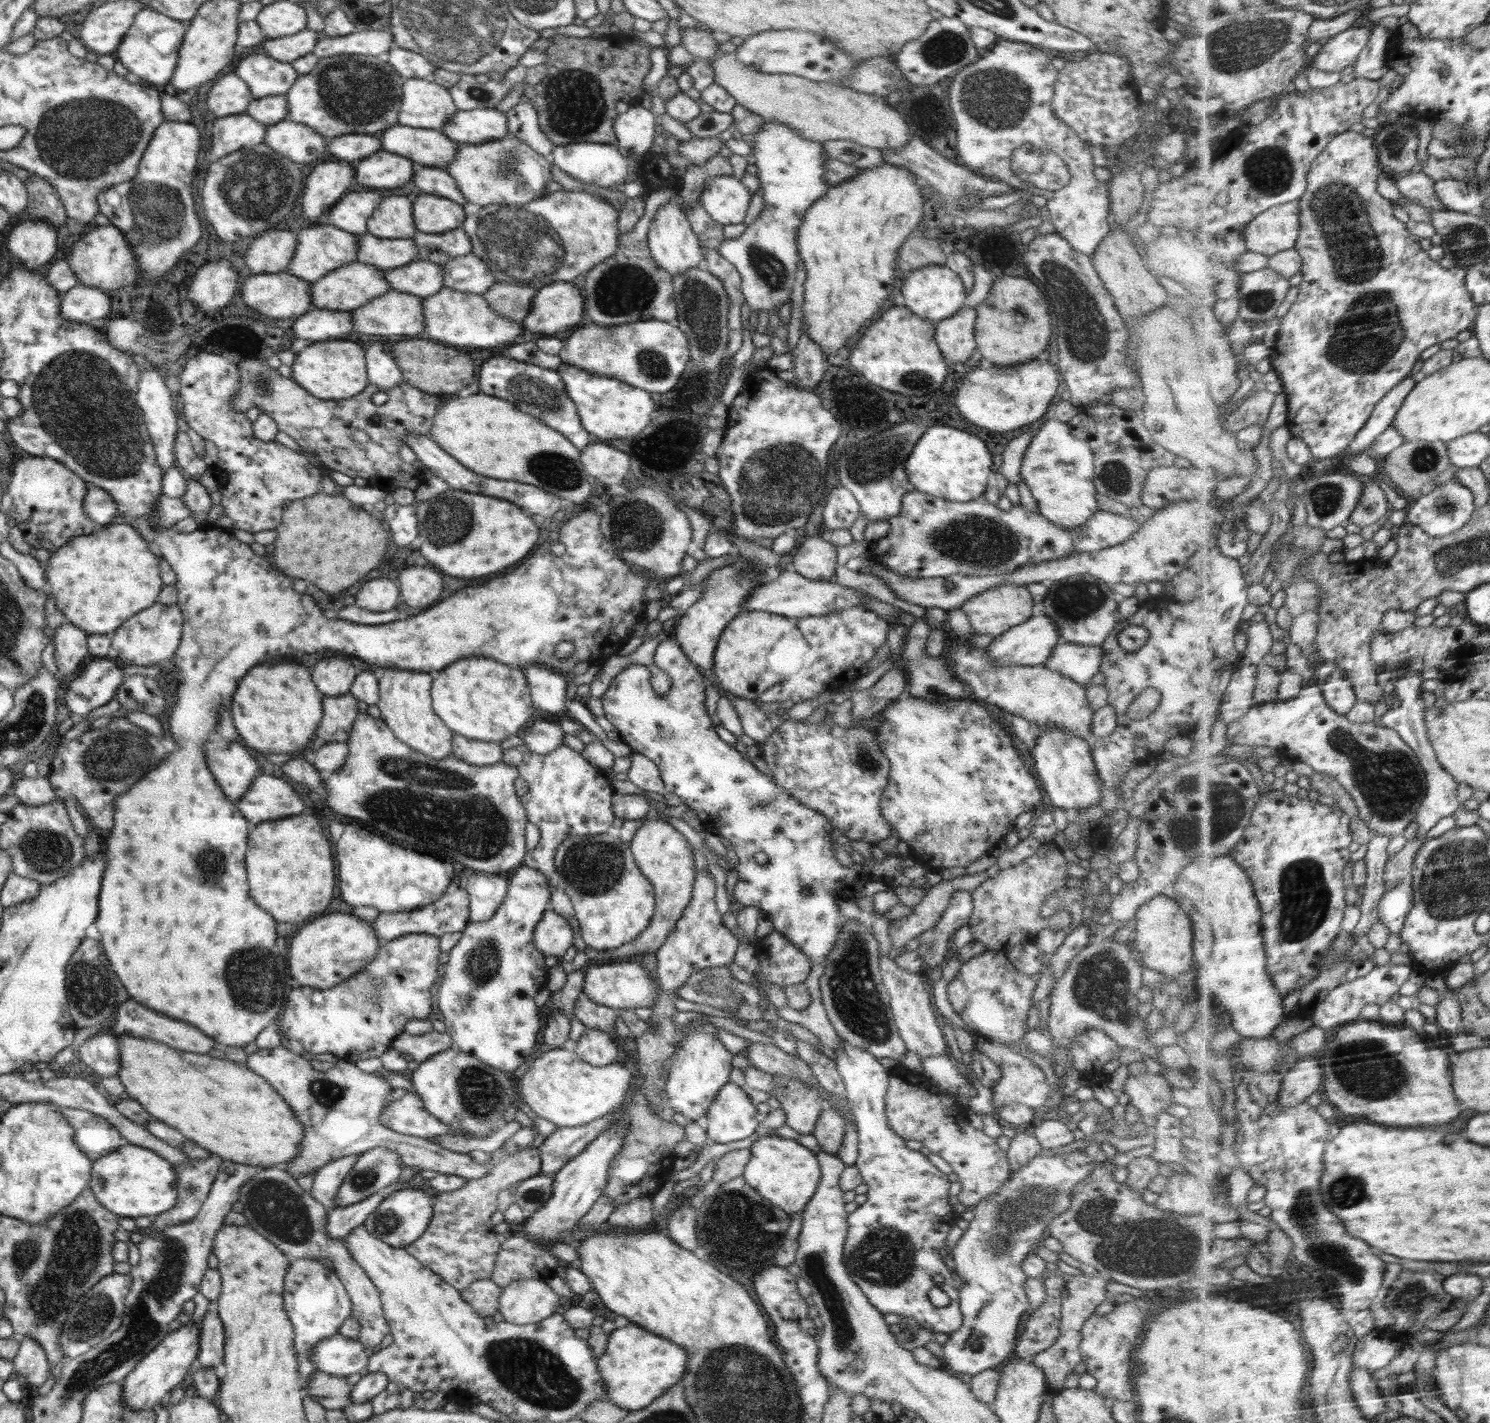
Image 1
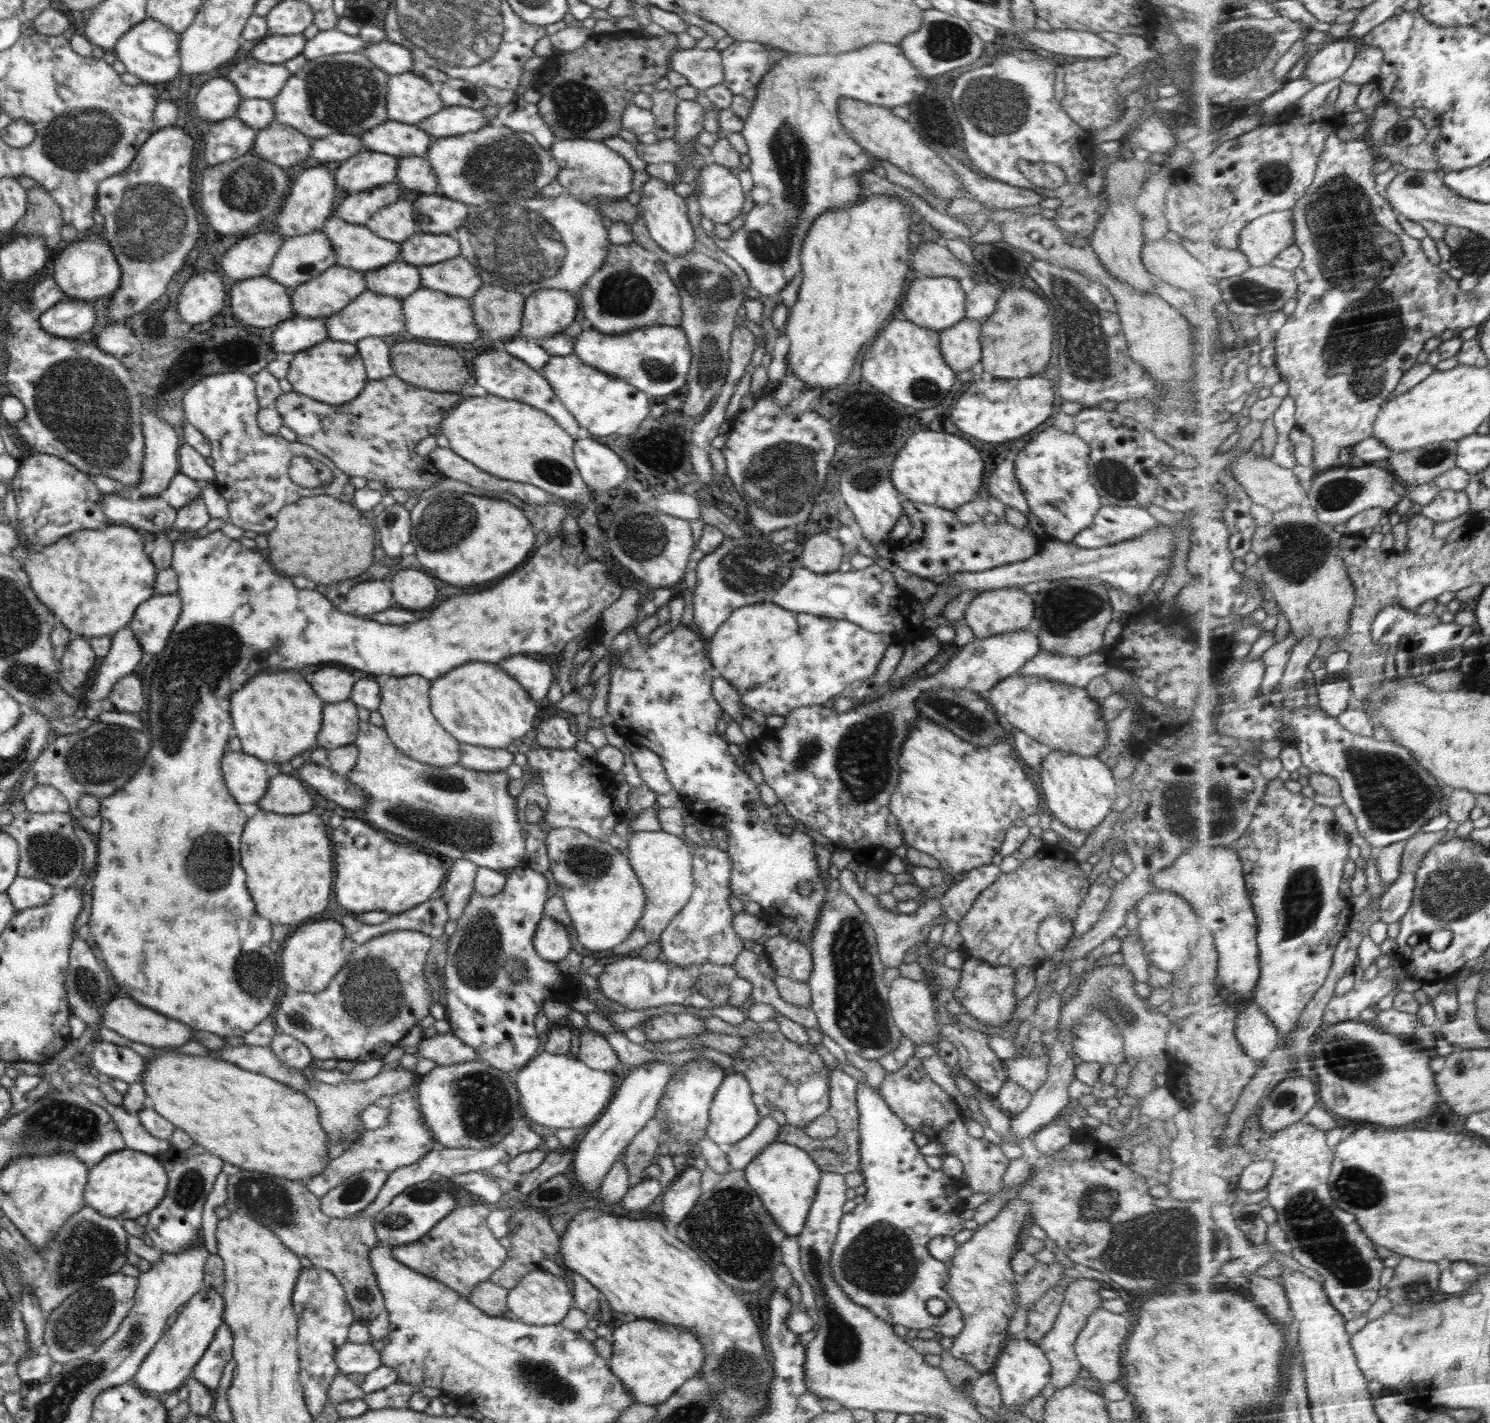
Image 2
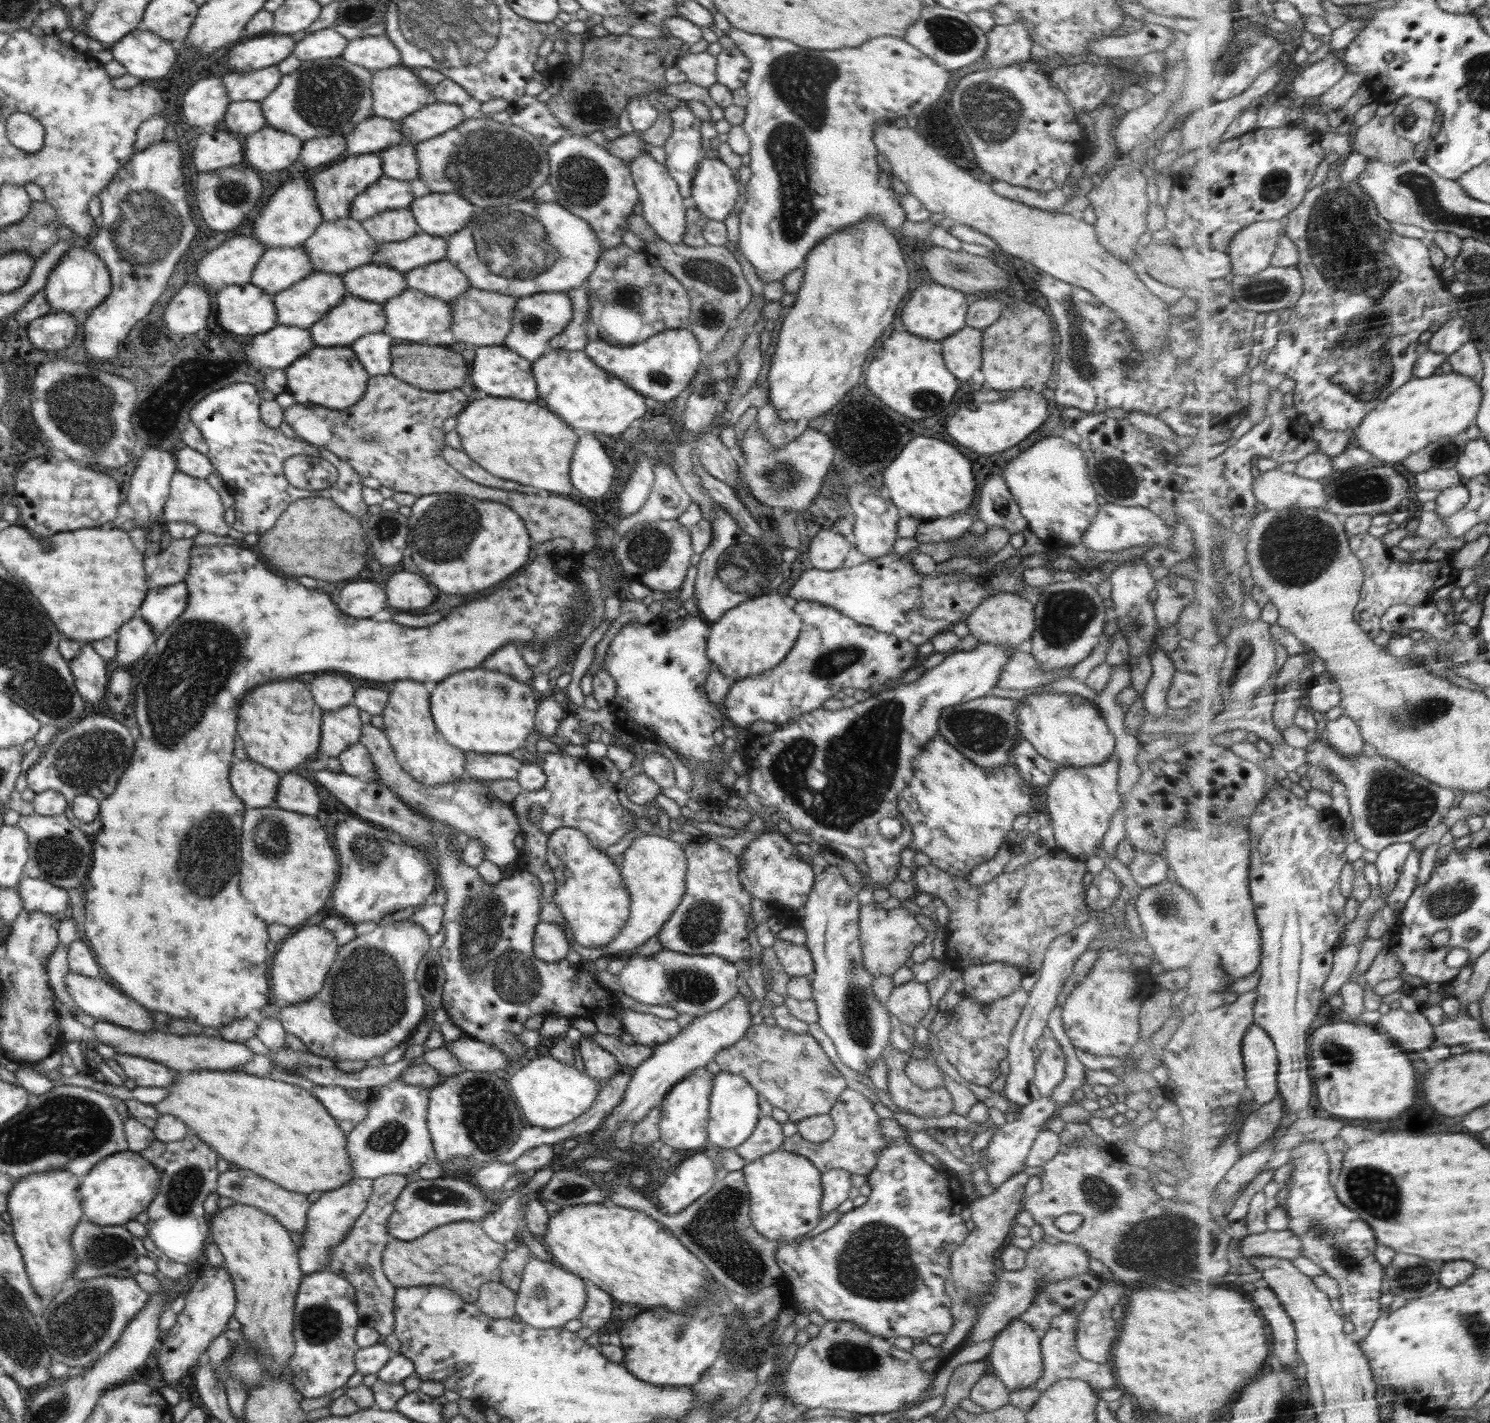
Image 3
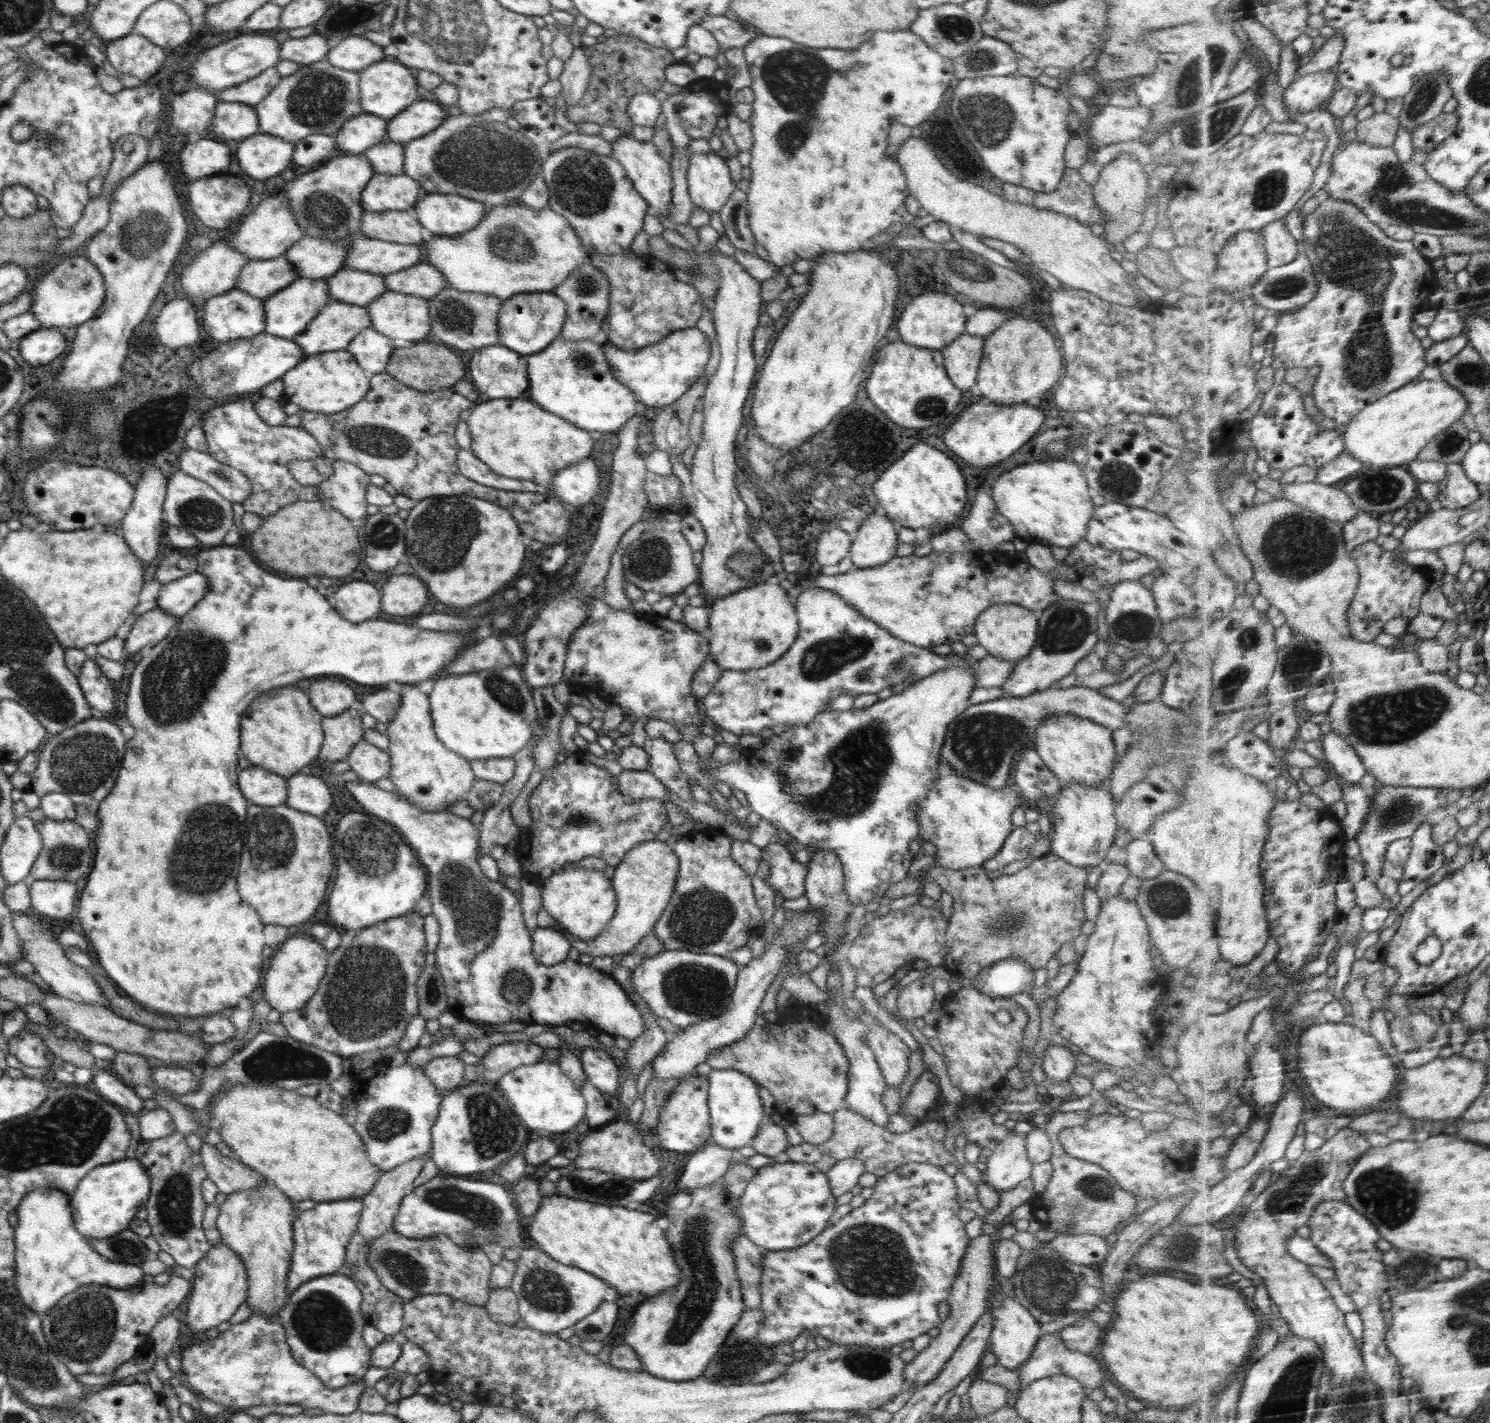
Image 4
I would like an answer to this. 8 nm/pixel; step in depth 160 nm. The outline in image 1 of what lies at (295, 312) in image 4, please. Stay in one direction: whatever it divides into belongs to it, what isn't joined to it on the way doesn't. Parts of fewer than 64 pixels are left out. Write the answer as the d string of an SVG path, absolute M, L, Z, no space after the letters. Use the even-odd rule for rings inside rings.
M358 261L341 266L340 269L322 276L317 282L310 284L312 307L320 310L336 310L338 312L352 312L370 303L372 299L382 297L391 290L390 284L384 280L384 271L378 267Z

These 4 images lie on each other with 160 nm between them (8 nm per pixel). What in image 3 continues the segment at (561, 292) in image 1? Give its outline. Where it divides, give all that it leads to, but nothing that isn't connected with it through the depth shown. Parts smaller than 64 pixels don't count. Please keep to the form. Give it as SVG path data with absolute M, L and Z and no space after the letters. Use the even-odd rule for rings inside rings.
M550 292L532 294L517 300L512 316L512 328L503 346L517 352L532 363L552 350L549 346L550 340L561 334L573 319L572 302L566 294Z

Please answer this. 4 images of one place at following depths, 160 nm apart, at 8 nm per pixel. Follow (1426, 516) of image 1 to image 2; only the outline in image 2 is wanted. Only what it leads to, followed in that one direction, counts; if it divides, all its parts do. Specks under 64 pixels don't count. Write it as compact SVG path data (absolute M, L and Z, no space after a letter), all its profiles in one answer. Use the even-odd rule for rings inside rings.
M1450 489L1443 490L1430 504L1416 508L1415 511L1431 518L1436 526L1464 516L1471 510L1471 505L1471 498L1467 491Z

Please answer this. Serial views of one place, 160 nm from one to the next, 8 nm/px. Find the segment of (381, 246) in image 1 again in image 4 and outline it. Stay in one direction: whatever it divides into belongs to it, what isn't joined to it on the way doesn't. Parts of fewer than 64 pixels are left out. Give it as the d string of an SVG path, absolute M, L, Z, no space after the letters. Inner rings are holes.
M310 235L302 237L285 252L294 265L296 276L310 280L326 280L338 273L347 260L350 237L330 240Z

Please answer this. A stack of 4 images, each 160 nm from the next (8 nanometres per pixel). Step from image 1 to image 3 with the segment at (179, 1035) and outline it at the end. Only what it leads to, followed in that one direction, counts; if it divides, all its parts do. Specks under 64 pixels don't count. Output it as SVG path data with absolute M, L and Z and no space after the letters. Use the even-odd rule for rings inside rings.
M69 971L68 975L60 978L60 984L64 984L70 996L77 1004L77 1008L81 1008L88 1016L96 1018L96 1020L106 1021L110 1024L117 1024L122 1028L131 1028L138 1033L148 1033L154 1031L154 1020L151 1011L140 1004L136 1004L129 996L124 996L118 988L112 988L110 984L99 978L88 978L77 972Z

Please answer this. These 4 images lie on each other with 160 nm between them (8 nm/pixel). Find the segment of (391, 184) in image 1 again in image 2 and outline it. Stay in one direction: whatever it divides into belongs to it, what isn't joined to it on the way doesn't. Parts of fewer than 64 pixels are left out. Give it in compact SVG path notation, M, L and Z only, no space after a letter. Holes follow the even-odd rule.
M363 148L356 156L333 167L338 190L347 193L365 191L394 182L398 159L387 154Z

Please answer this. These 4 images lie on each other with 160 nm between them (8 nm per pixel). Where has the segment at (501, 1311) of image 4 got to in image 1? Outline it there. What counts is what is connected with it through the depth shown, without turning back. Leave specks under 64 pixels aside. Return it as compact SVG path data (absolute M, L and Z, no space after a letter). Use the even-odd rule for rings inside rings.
M489 1279L478 1280L462 1290L461 1296L480 1317L490 1317L498 1311L502 1289Z

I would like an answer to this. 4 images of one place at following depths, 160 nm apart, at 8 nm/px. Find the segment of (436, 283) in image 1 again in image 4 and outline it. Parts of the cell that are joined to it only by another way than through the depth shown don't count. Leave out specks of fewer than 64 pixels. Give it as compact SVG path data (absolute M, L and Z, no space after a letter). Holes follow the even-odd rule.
M347 266L325 281L330 301L338 300L354 306L366 307L374 299L388 292L384 276L350 270Z

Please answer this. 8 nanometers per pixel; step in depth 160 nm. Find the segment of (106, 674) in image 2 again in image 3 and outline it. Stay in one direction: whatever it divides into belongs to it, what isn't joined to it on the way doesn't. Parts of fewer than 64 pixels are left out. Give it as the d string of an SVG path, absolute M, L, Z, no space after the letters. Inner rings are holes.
M142 617L128 620L118 630L117 635L117 653L112 662L109 663L113 668L126 668L133 662L142 659L144 654L148 652L150 645L158 638L153 634L151 626Z

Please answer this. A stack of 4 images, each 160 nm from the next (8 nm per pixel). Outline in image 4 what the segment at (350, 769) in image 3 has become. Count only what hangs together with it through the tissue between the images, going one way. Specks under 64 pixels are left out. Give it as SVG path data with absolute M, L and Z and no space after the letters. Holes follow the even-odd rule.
M362 739L357 742L348 754L346 761L362 782L373 784L380 779L390 777L390 760L386 751Z

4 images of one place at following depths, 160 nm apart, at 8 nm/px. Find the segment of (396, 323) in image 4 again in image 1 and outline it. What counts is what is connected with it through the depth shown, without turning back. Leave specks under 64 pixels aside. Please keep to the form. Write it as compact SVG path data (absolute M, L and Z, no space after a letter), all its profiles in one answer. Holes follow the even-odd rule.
M443 287L436 294L422 299L422 310L425 316L424 336L432 341L454 346L478 346L478 348L494 348L498 344L506 344L527 335L522 324L511 321L492 312L488 302L482 295L458 292Z

